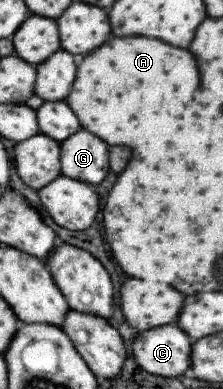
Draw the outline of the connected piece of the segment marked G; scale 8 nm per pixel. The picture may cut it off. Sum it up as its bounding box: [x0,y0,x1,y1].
[60,128,109,184]

